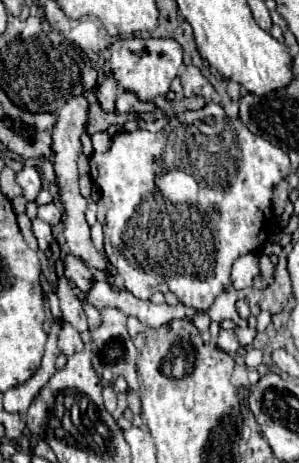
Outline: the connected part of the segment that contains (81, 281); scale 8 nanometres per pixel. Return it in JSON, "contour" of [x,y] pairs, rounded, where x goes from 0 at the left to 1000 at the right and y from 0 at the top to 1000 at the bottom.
{"contour":[[[227,551],[214,559],[214,594],[254,611],[254,620],[274,629],[274,633],[294,633],[314,616],[314,594],[301,585],[301,577],[274,564],[274,559],[254,559],[247,551]]]}

